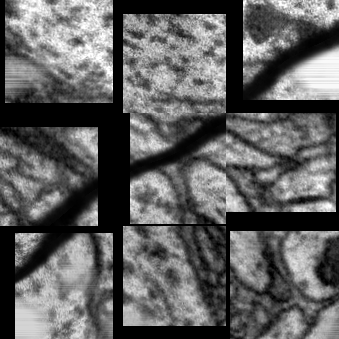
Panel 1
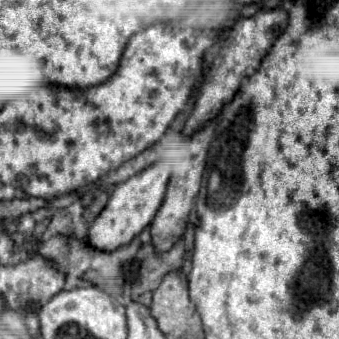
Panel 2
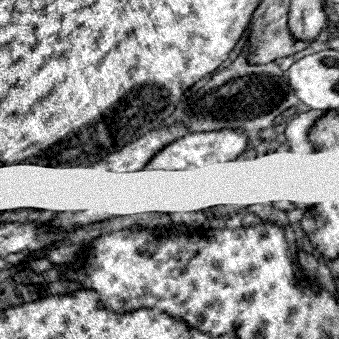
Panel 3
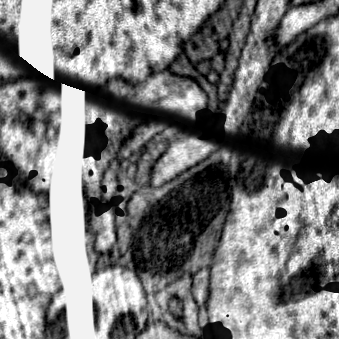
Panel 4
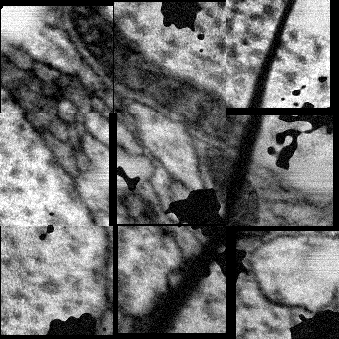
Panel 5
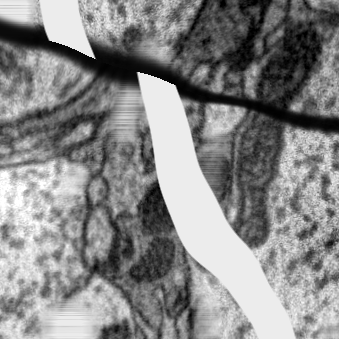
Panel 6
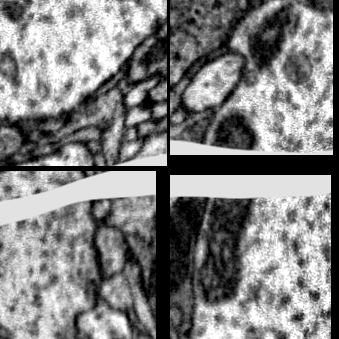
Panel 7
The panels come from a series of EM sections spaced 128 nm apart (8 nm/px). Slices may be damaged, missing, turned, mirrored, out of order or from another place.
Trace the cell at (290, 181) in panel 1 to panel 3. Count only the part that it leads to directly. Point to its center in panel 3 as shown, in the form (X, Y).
(306, 15)

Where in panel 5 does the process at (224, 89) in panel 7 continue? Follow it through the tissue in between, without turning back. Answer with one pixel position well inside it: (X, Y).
(168, 139)

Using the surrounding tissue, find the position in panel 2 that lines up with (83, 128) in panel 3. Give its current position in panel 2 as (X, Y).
(254, 136)

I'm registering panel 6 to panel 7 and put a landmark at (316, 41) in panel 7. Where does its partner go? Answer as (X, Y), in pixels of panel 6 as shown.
(332, 78)

